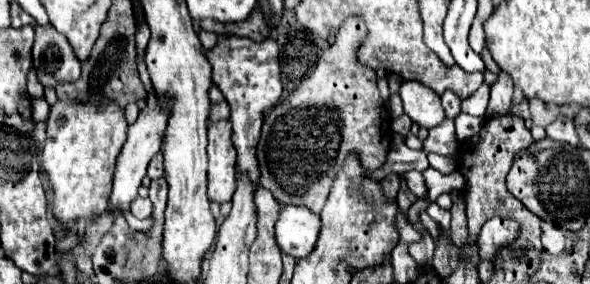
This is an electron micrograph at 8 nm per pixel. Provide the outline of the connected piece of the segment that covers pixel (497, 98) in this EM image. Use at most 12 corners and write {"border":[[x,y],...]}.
{"border":[[500,70],[492,84],[486,120],[508,114],[512,78]]}

